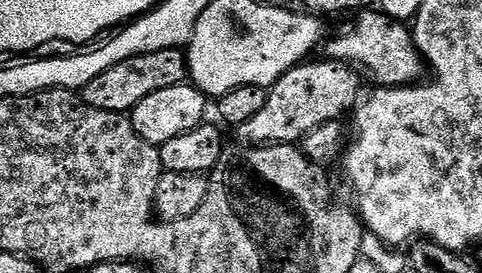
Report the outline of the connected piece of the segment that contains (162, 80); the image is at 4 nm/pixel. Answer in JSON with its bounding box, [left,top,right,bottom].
[82,48,189,114]

